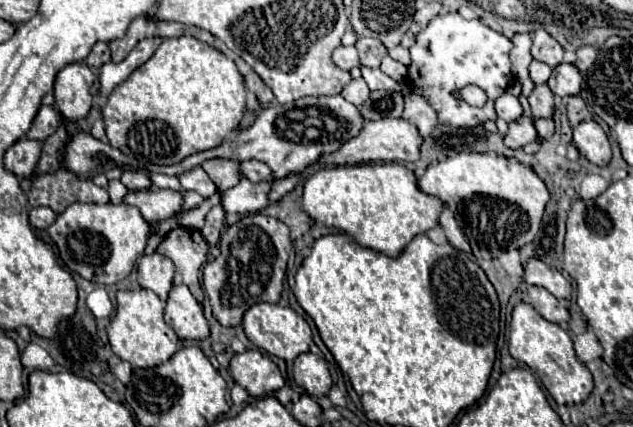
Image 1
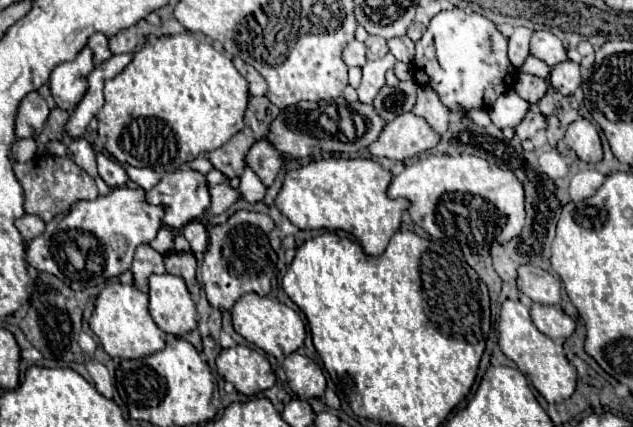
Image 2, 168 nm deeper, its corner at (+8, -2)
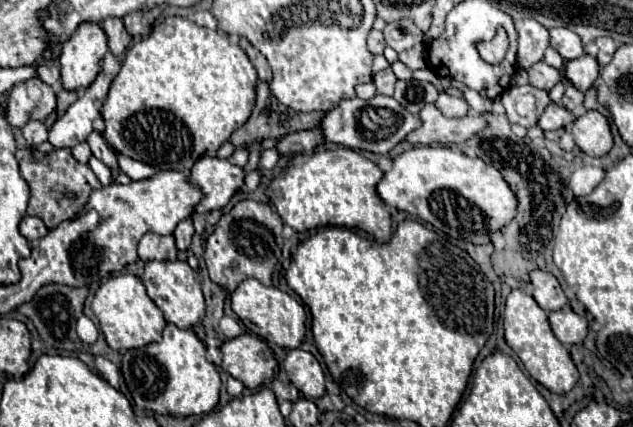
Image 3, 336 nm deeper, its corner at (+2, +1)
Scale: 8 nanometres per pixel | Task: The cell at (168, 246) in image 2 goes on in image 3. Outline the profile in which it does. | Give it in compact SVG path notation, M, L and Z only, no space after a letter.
M190 219L180 221L180 223L176 225L176 229L174 229L172 235L174 235L174 239L176 239L176 247L178 247L180 251L186 251L186 249L190 247L190 239L192 239L192 235L194 235L192 221L190 221Z

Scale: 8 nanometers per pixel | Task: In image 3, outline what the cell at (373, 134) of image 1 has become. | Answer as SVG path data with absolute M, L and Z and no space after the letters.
M426 105L418 117L422 117L422 125L406 135L406 141L412 145L452 145L470 139L478 133L486 121L484 117L462 117L448 119L434 105Z

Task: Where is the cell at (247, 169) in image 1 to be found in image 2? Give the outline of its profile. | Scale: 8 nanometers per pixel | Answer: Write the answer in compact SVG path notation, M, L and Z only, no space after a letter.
M270 140L256 142L246 156L246 164L260 176L260 180L266 186L272 186L278 170L284 166L284 162L286 162L286 158L276 150L276 146Z

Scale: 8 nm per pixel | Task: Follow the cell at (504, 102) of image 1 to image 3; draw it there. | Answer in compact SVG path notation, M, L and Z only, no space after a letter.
M516 85L506 89L500 97L506 117L510 123L522 125L526 129L534 127L546 105L550 105L550 97L546 91L536 89L532 85Z

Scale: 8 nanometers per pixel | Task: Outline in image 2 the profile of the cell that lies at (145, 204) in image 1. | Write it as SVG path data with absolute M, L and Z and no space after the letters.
M182 168L162 176L158 186L148 190L148 202L164 204L164 224L178 230L208 210L210 186L204 174Z

